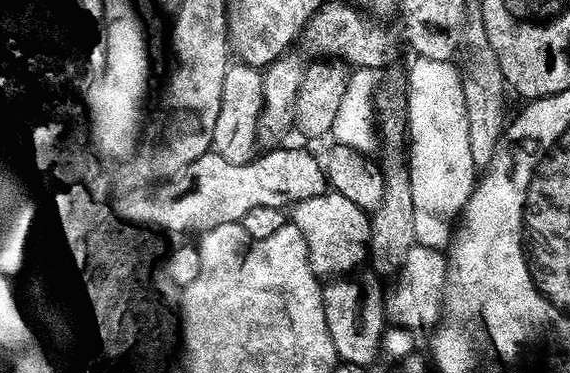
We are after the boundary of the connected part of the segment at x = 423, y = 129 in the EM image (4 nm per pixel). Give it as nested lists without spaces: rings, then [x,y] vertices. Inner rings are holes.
[[[420,56],[414,60],[405,92],[413,187],[413,231],[418,244],[443,251],[453,240],[453,230],[473,188],[463,78],[460,66],[451,61]]]

